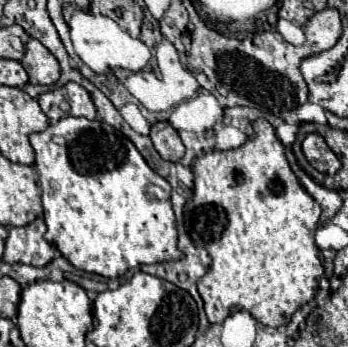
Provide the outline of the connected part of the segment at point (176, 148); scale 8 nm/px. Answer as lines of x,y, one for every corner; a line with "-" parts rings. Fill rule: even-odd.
168,121
154,123
152,131
150,131
150,139
152,139
156,151
162,155
162,159
174,161
174,163
178,163
182,159
182,155
184,155
182,139
180,139
178,131
172,129
172,125

